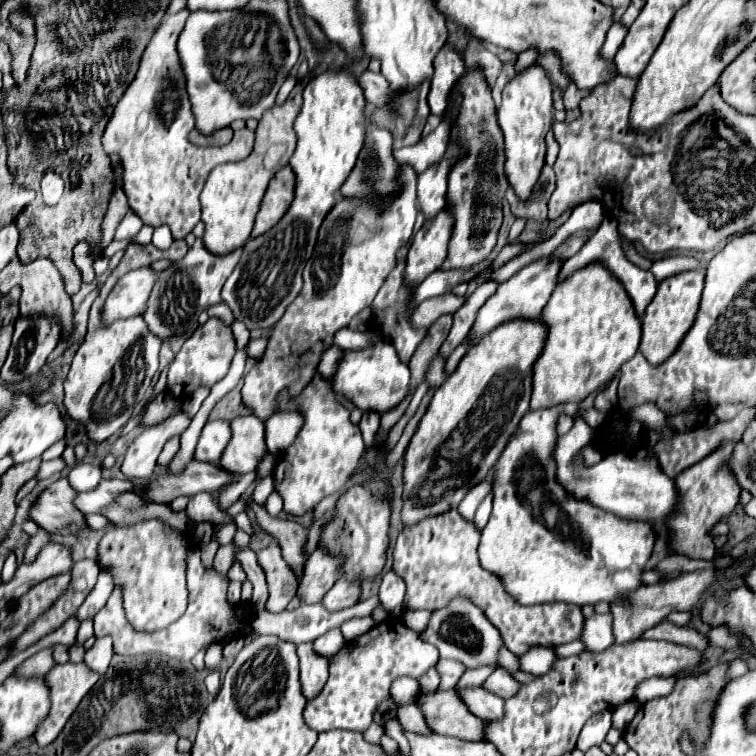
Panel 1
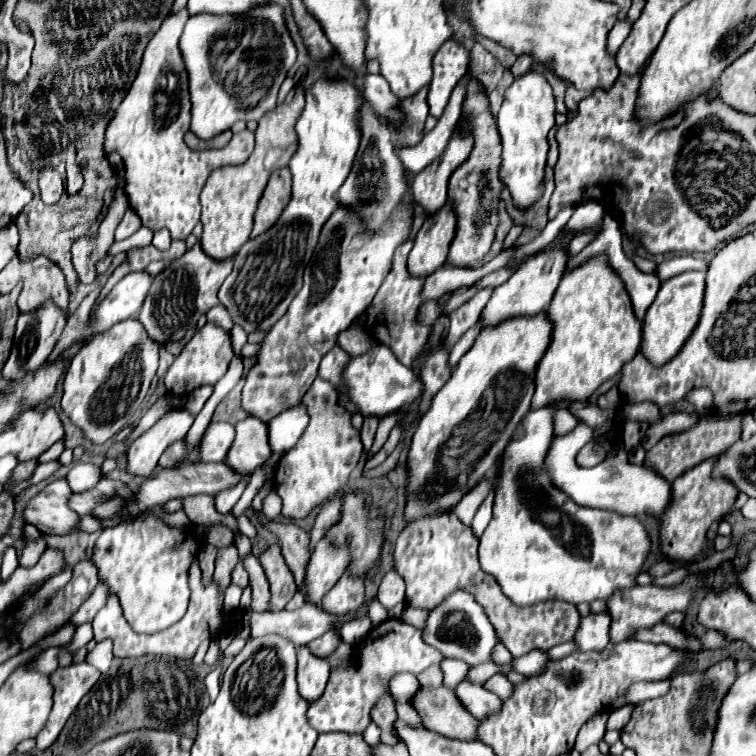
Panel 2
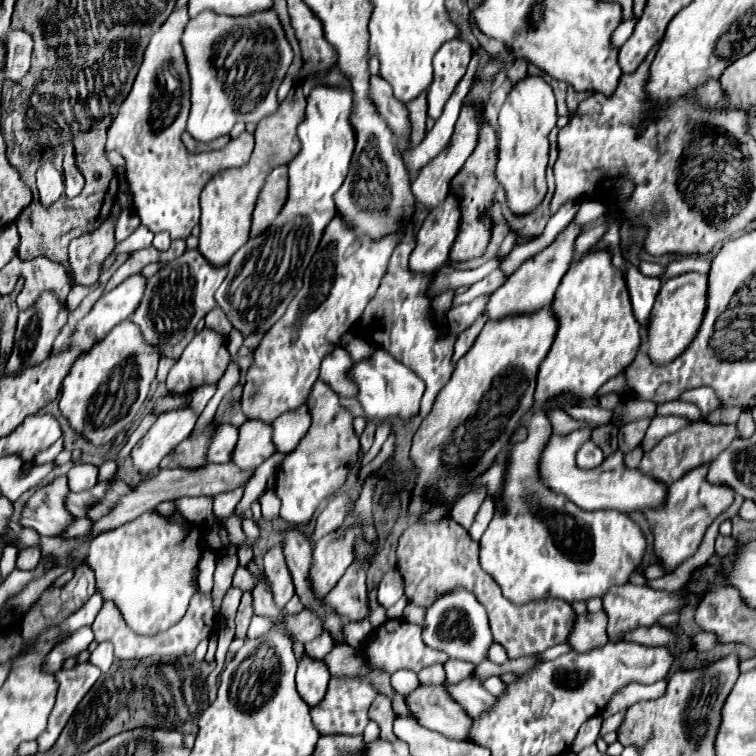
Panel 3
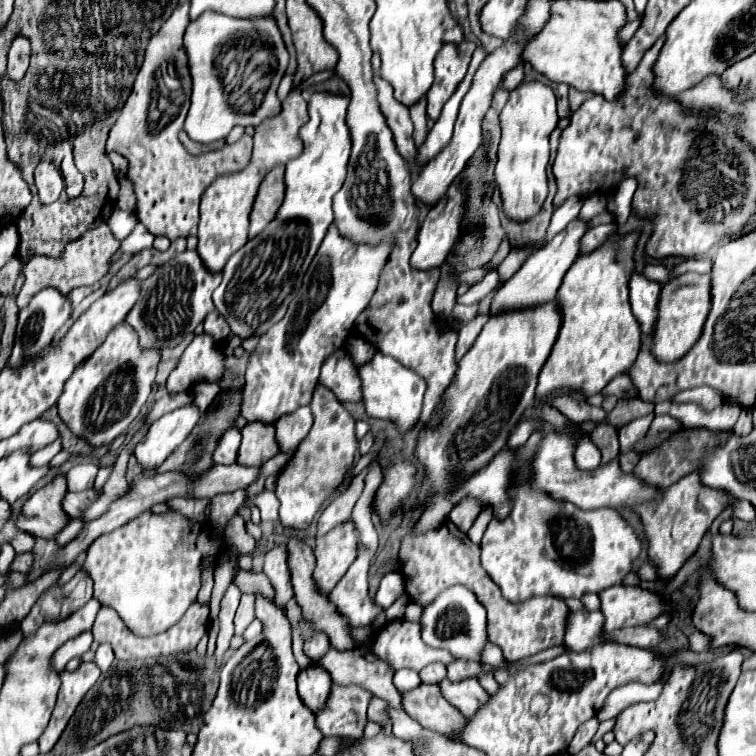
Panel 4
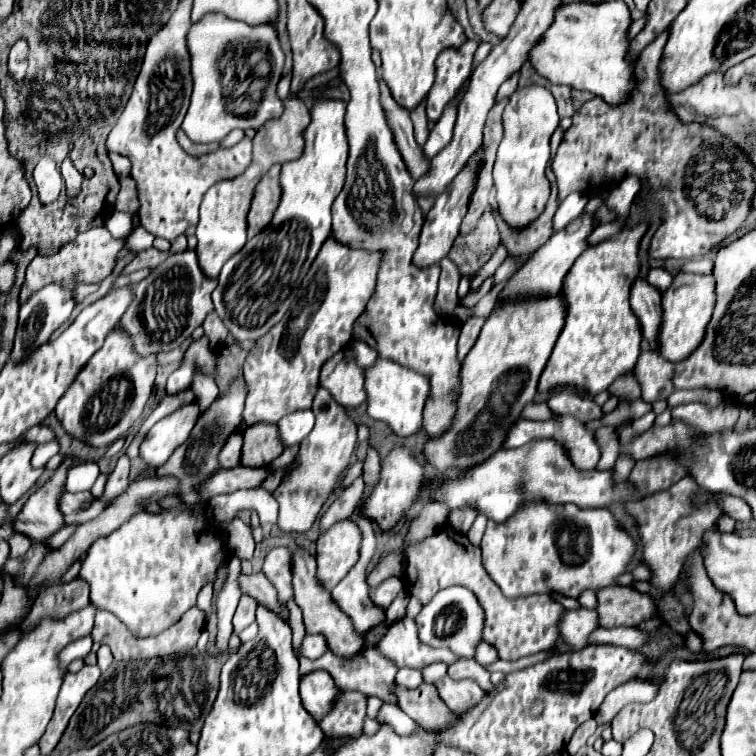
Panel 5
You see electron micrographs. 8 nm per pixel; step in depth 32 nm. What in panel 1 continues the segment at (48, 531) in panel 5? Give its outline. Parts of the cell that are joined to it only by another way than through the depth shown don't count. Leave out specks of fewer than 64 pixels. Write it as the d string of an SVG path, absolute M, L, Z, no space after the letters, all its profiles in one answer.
M66 478L46 488L30 510L30 518L50 534L76 534L86 528L84 514L74 506L76 490Z

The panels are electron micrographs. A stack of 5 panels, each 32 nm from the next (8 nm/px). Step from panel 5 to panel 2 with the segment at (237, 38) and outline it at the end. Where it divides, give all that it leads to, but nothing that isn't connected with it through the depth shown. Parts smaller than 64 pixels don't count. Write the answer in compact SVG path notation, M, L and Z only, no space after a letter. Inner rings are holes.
M268 2L266 6L256 6L256 8L252 8L246 16L240 16L240 18L234 18L232 14L208 14L208 12L204 12L204 14L194 14L194 16L190 16L190 20L186 22L186 28L184 28L184 34L182 34L182 38L180 38L180 52L182 52L182 58L184 58L184 64L186 64L186 72L188 72L188 90L190 90L190 100L192 100L192 126L190 126L190 130L196 134L196 136L200 136L200 138L204 138L204 140L210 140L212 136L216 136L216 134L220 134L220 132L224 132L224 130L228 130L228 128L232 128L232 124L236 122L236 120L244 120L244 122L248 122L248 120L260 120L268 110L272 110L274 106L276 106L276 94L278 94L278 88L280 88L280 84L284 82L284 78L286 78L286 72L292 68L292 64L296 62L296 56L298 56L298 50L296 50L296 44L294 44L294 40L292 40L292 36L290 36L290 32L288 32L288 26L286 26L286 18L284 18L284 8L282 6L278 6L278 4L274 4L274 2ZM248 18L252 18L252 20L260 20L260 22L264 22L264 24L272 24L274 28L276 28L276 32L280 34L280 40L276 42L276 50L274 50L274 46L270 44L270 46L260 46L260 48L254 48L252 46L252 42L248 42L248 38L246 38L246 20ZM238 20L242 20L242 24L238 24ZM224 28L226 28L226 32L224 32ZM236 48L238 48L238 54L236 54ZM270 50L274 50L278 56L272 56L270 54ZM264 58L264 60L262 60ZM276 58L276 60L274 60ZM232 70L238 70L238 74L236 74L236 88L226 88L226 78L228 78L228 74L232 72Z

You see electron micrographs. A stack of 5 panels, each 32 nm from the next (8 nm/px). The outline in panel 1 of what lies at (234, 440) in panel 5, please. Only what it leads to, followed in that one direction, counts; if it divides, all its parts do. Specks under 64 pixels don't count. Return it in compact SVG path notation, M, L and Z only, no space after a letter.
M208 420L200 432L194 458L200 462L216 462L220 458L220 452L224 450L224 444L228 444L230 428L224 420Z

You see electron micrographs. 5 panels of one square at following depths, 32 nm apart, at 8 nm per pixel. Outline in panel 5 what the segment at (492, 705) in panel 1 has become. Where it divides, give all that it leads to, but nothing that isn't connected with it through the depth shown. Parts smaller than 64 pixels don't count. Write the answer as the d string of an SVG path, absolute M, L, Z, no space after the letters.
M444 676L434 686L438 688L440 698L448 704L448 708L456 710L458 714L470 712L486 696L486 692L474 680L450 680Z

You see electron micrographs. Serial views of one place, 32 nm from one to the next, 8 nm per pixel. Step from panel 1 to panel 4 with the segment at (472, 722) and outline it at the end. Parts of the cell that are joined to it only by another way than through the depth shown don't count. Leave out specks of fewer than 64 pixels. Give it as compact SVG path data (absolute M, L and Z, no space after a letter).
M420 684L418 688L402 696L402 704L406 714L412 716L420 726L436 730L444 736L456 738L466 728L464 724L468 722L456 706L448 704L438 686Z

